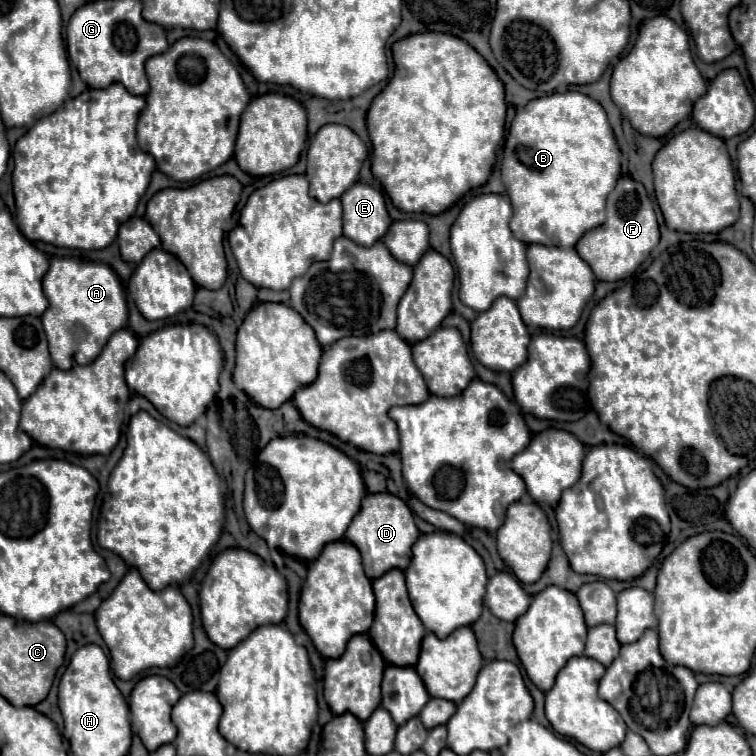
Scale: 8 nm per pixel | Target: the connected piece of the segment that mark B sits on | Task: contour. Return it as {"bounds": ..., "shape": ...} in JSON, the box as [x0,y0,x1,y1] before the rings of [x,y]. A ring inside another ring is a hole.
{"bounds":[501,91,621,247],"shape":[[[579,91],[551,93],[529,101],[517,111],[505,139],[501,175],[513,205],[509,227],[513,235],[531,245],[575,247],[579,237],[605,221],[605,201],[621,175],[621,151],[603,107]]]}

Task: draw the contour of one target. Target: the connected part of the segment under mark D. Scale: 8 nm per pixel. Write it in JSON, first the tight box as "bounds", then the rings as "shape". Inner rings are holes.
{"bounds":[345,493,419,579],"shape":[[[369,493],[361,503],[361,511],[353,517],[345,539],[353,543],[361,557],[369,579],[377,579],[389,569],[407,569],[411,561],[411,545],[417,541],[419,529],[407,503],[391,493]]]}

